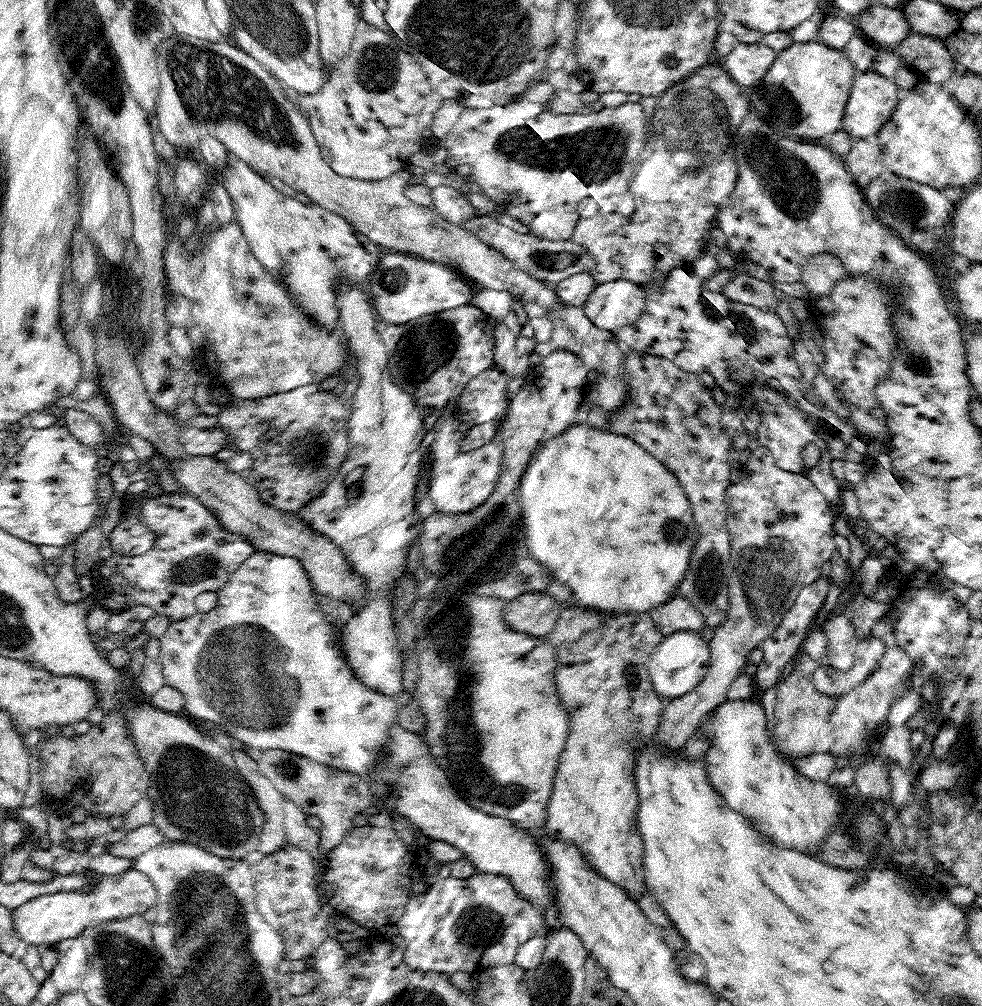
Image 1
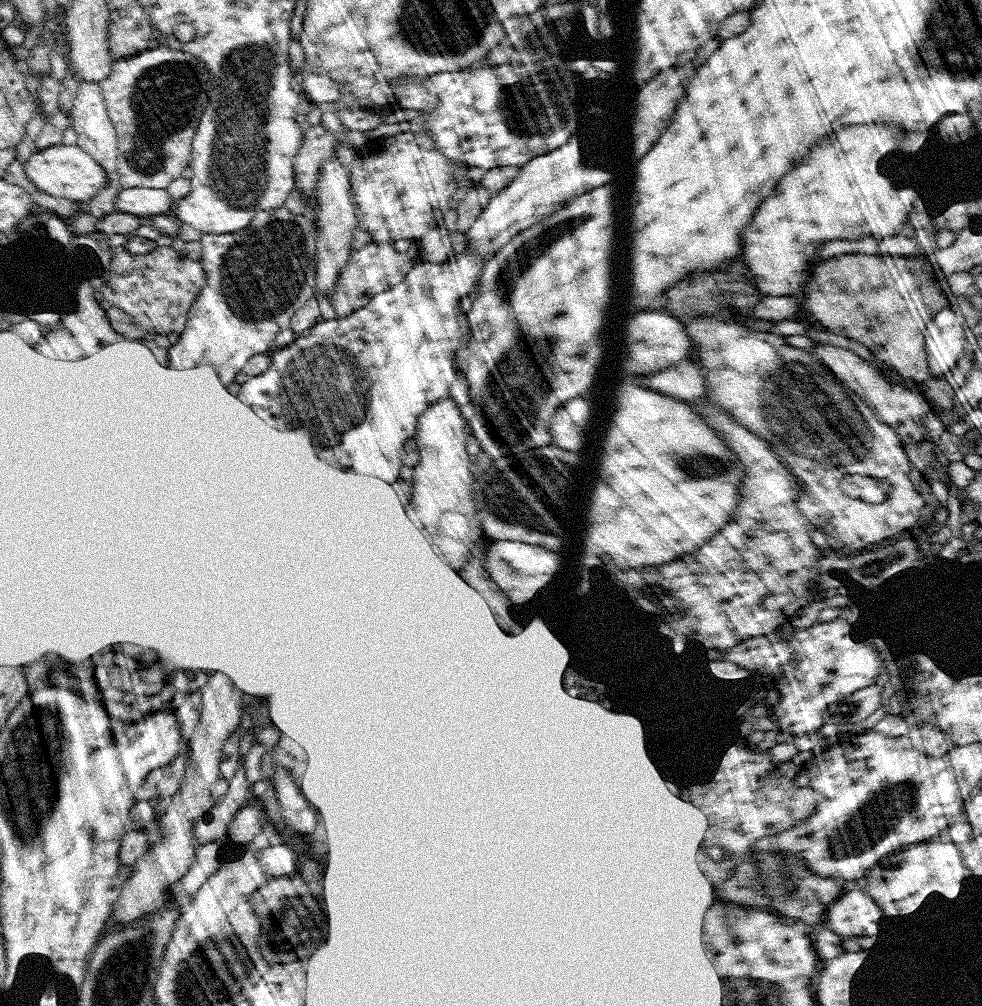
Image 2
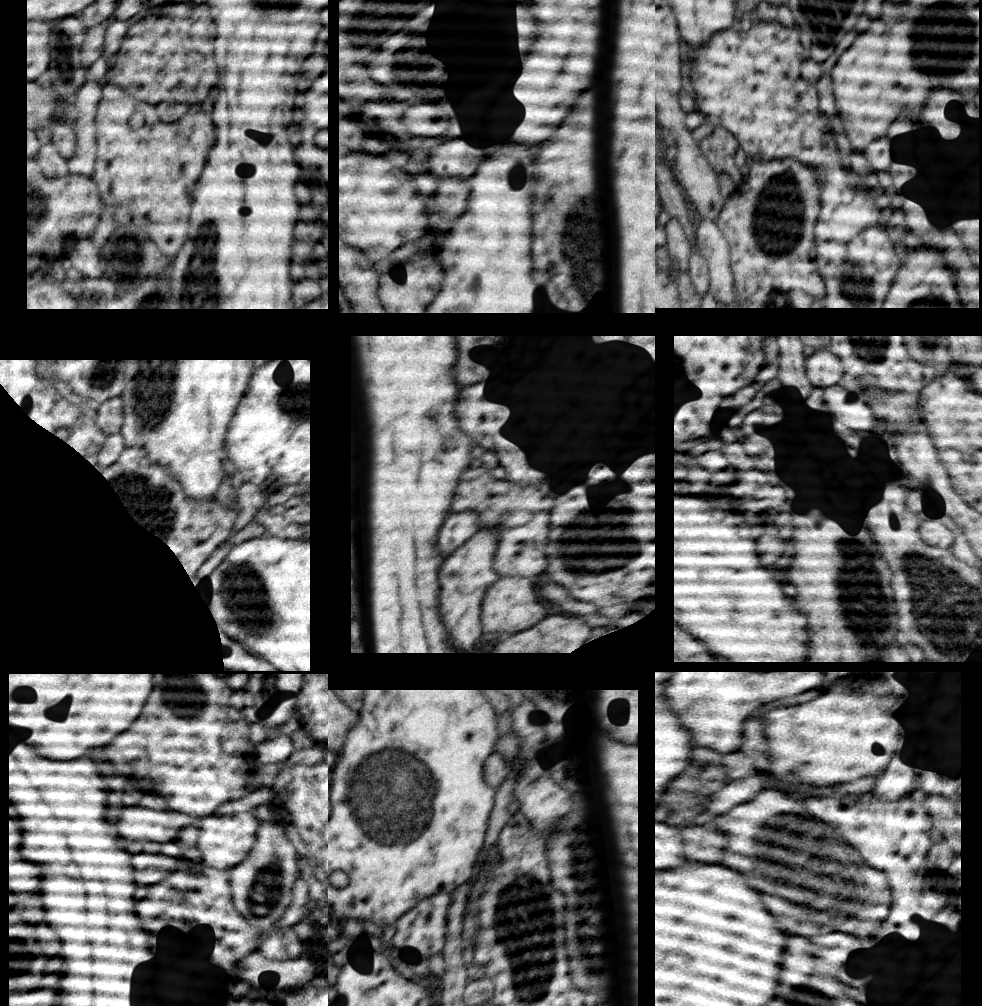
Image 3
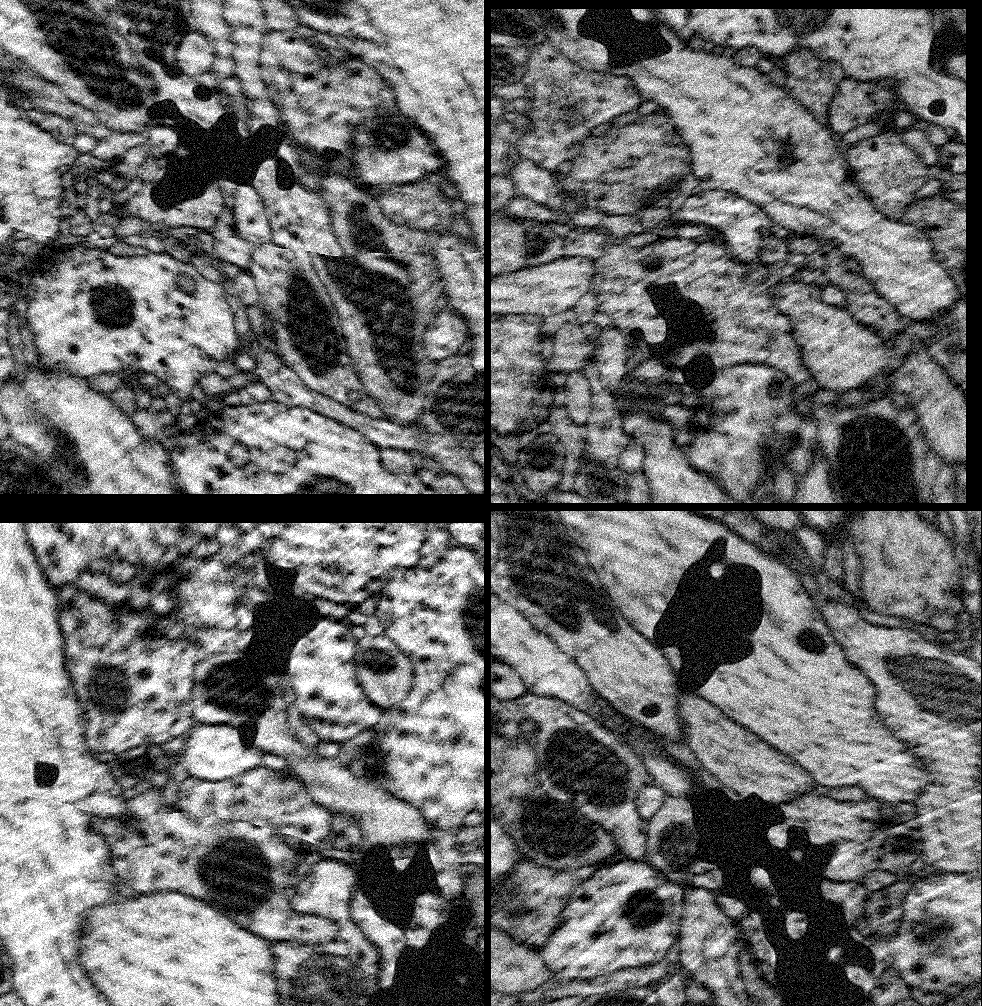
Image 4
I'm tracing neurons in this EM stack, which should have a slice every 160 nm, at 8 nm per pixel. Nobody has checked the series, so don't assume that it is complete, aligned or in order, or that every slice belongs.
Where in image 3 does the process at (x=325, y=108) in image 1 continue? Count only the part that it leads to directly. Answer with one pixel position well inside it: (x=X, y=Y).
(x=520, y=513)

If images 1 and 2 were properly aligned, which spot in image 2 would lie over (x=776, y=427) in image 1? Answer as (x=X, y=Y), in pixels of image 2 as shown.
(x=876, y=569)

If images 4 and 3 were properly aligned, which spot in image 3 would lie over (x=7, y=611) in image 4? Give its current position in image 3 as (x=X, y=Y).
(x=426, y=394)

